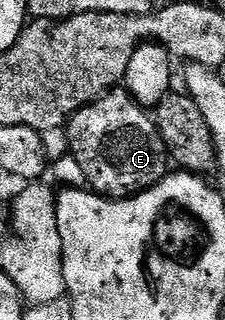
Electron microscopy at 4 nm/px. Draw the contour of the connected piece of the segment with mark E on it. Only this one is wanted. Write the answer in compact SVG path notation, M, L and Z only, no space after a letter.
M119 85L88 106L81 107L64 130L70 142L70 155L78 162L78 167L86 178L85 186L94 194L103 195L105 199L130 199L133 195L154 187L168 174L166 146L160 137L158 126L154 124L151 112L141 107L125 86Z

